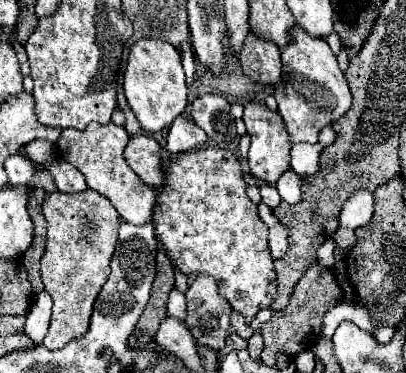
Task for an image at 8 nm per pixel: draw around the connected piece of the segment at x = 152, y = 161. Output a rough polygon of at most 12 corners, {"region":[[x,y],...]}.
{"region":[[133,136],[127,164],[151,188],[165,180],[159,142]]}

